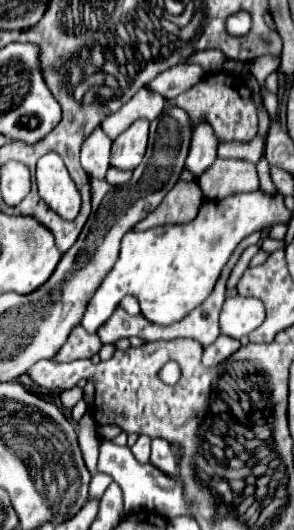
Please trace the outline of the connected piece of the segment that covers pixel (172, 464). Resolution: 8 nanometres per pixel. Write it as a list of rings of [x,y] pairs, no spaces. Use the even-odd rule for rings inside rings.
[[[153,439],[151,443],[151,465],[157,469],[163,469],[163,473],[171,473],[171,477],[177,477],[177,461],[171,453],[171,447],[163,439]]]

